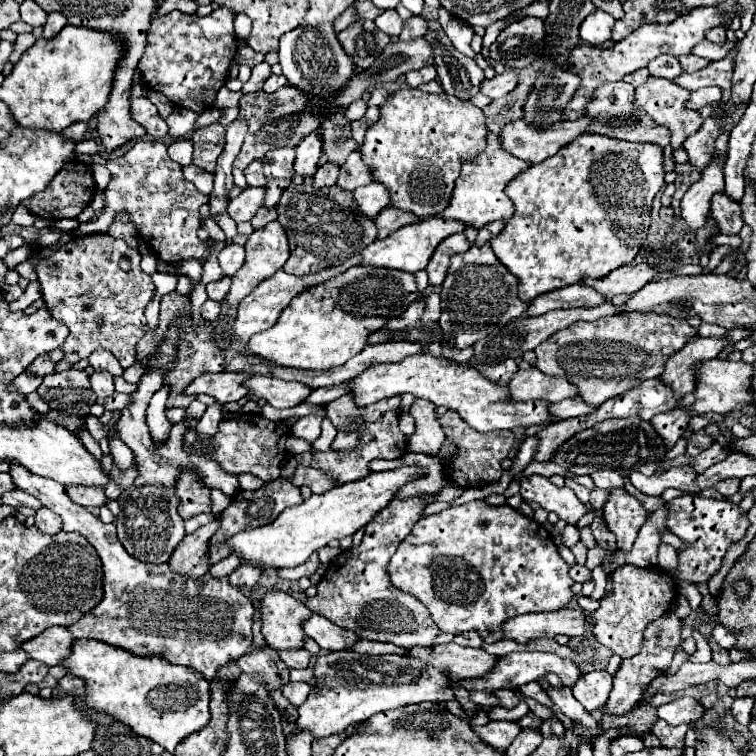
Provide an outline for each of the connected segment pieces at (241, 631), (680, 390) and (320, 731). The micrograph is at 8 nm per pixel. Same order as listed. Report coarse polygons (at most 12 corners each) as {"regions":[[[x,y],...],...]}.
{"regions":[[[10,474],[102,560],[74,638],[164,656],[212,680],[252,646],[228,578],[132,558],[62,484]],[[734,326],[724,338],[698,336],[670,356],[660,380],[678,396],[694,390],[696,364],[718,358],[752,330]],[[320,652],[300,730],[324,738],[376,712],[454,700],[418,658]]]}

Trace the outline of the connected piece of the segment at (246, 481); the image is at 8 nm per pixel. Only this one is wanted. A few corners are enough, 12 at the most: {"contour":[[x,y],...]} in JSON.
{"contour":[[240,474],[242,490],[258,490],[264,482],[254,474]]}

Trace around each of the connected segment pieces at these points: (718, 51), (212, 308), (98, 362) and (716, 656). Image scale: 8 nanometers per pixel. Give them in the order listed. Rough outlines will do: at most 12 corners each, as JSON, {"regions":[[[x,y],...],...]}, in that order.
{"regions":[[[702,40],[694,54],[706,60],[722,60],[736,42],[712,44]],[[214,300],[200,308],[204,320],[214,322],[220,316],[220,304]],[[96,350],[88,360],[94,370],[108,370],[112,376],[124,368],[106,350]],[[712,636],[708,644],[712,648],[712,660],[722,664],[730,664],[728,650],[720,648]]]}

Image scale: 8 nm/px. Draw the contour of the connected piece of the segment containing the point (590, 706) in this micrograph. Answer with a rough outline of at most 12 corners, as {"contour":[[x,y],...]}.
{"contour":[[604,670],[584,674],[574,698],[588,710],[608,702],[612,676]]}

